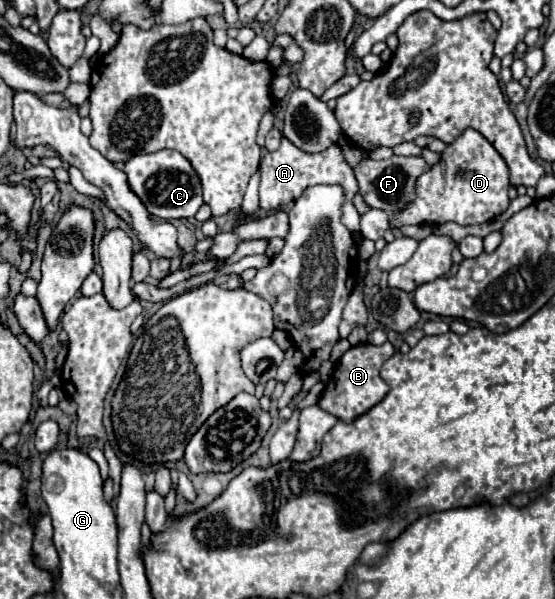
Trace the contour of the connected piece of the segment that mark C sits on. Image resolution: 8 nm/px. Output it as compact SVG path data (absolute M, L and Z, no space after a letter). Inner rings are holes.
M176 150L136 154L128 162L124 162L122 172L126 172L132 192L142 200L142 204L146 204L146 210L156 218L162 220L192 218L198 212L198 208L204 204L202 186L196 172L192 170L190 162ZM152 186L154 186L154 200L152 200Z

